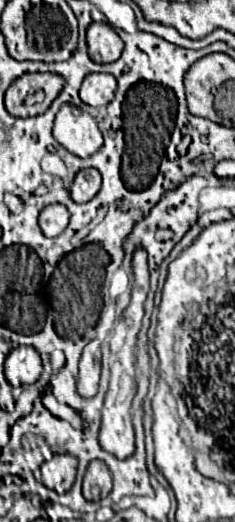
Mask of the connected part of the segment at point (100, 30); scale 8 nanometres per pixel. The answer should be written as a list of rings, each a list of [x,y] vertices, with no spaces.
[[[93,22],[87,28],[87,50],[89,58],[97,64],[115,62],[123,52],[123,40],[119,34],[103,22]]]

